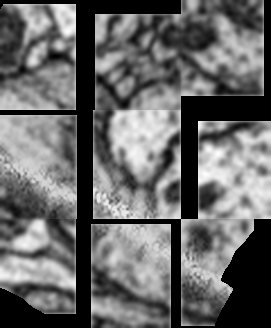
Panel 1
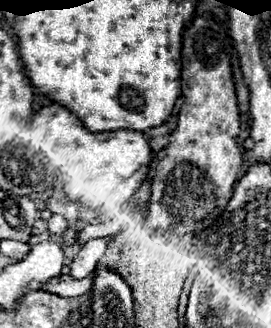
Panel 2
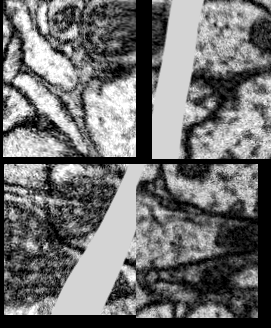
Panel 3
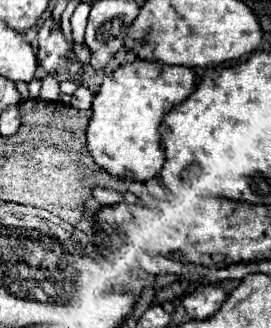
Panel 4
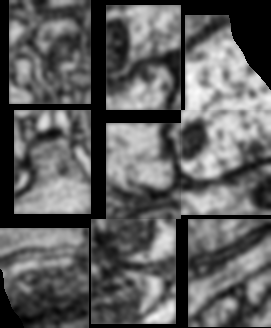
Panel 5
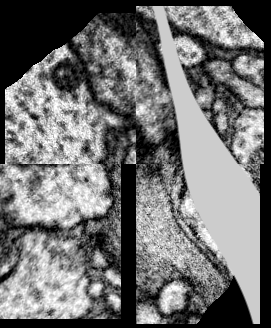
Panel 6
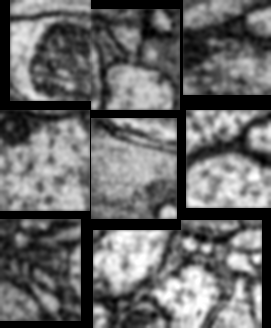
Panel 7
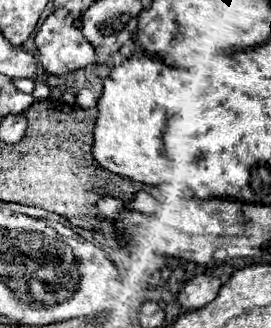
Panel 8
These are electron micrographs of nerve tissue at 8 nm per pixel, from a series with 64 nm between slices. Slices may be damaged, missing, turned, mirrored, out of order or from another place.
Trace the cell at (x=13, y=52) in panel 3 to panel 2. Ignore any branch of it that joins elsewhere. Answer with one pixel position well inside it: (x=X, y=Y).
(x=65, y=285)

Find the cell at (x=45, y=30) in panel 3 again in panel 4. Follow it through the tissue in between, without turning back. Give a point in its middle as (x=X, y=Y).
(x=53, y=49)

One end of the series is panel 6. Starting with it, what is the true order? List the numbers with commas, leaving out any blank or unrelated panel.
6, 7, 8, 4, 1, 5, 2, 3

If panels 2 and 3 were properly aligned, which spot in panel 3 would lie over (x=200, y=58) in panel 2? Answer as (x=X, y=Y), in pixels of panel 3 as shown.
(x=233, y=229)

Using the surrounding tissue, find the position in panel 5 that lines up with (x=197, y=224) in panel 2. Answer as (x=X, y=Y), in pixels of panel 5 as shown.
(x=96, y=249)

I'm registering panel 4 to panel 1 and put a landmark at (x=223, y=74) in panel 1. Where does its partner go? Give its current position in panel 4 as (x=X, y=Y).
(x=183, y=58)

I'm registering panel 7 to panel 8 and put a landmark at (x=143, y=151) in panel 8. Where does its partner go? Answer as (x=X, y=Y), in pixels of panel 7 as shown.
(x=124, y=91)

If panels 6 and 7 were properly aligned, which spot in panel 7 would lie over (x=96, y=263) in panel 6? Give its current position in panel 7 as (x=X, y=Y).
(x=196, y=245)

